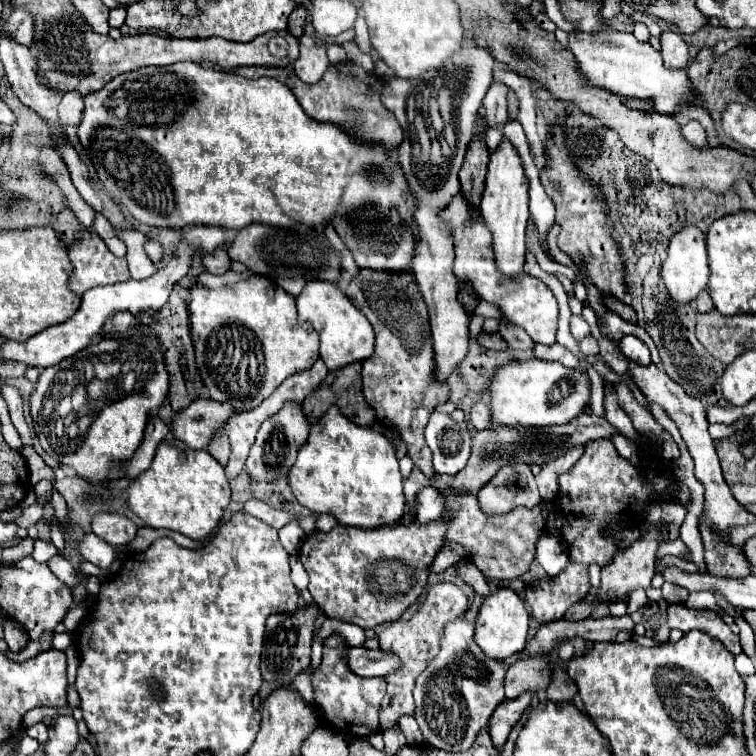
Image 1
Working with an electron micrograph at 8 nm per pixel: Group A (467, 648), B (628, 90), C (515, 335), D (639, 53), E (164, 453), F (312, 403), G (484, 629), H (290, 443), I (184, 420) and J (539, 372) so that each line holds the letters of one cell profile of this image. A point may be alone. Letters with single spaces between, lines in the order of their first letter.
A
B D
C
E
F
G
H
I
J

